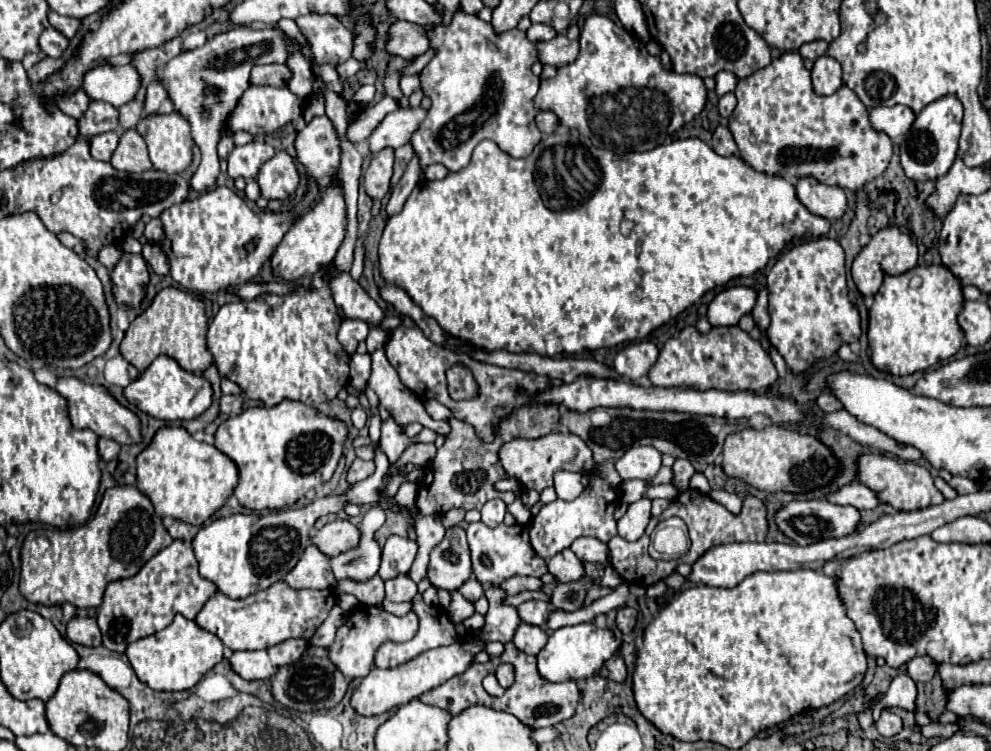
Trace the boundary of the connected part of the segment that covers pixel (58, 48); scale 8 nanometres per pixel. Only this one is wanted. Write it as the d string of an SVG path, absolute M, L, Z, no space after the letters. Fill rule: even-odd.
M44 30L44 34L40 34L40 50L46 56L58 58L62 56L62 52L68 48L68 38L64 38L64 34L60 34L58 30Z

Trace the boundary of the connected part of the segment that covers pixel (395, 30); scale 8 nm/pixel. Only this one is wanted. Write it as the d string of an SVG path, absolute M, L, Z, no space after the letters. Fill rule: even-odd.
M396 20L392 24L392 56L402 56L406 60L422 56L430 48L428 38L424 38L424 28L412 22Z

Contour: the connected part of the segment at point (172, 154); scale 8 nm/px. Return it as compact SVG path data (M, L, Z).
M176 112L146 116L136 126L144 138L152 162L152 170L166 174L180 174L192 162L190 124Z

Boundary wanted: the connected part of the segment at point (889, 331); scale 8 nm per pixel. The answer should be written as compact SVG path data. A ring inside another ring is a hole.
M944 264L914 266L898 276L886 274L870 308L868 340L872 364L882 372L906 376L952 358L964 340L964 332L958 326L962 306L962 284Z

